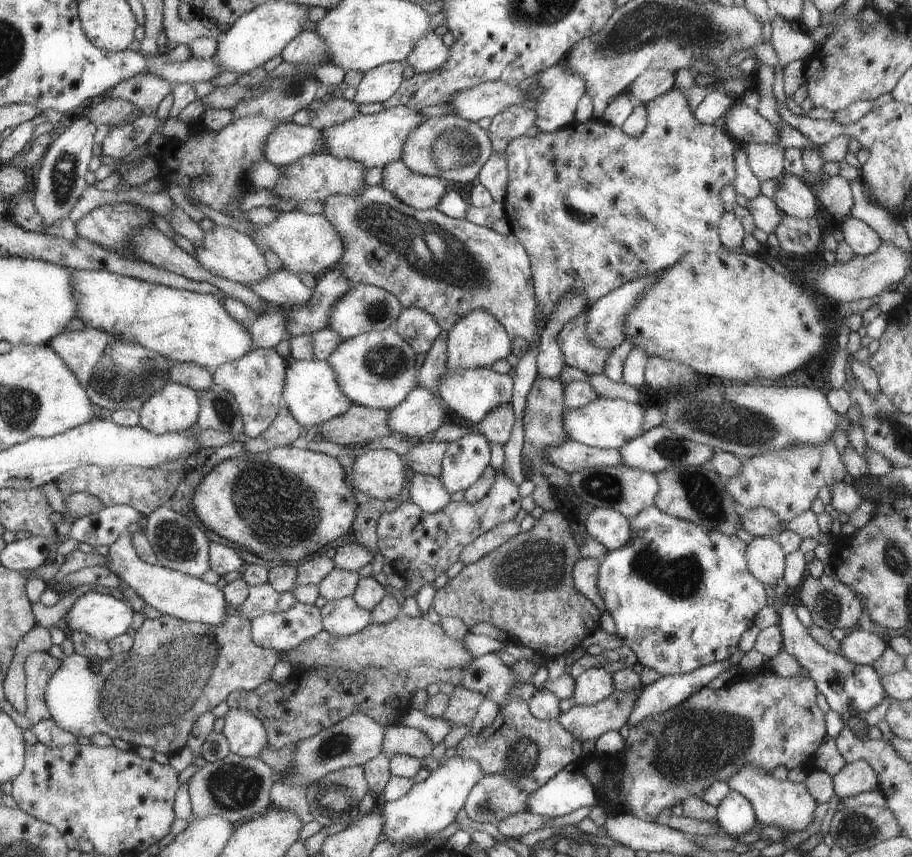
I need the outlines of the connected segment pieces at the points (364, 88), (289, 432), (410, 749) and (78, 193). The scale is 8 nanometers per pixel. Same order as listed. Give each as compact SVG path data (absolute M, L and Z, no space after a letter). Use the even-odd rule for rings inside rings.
M387 62L364 73L356 88L354 102L356 104L383 103L388 100L404 82L402 74L405 62Z
M282 402L280 412L274 418L274 422L260 436L248 438L244 442L246 452L258 454L276 447L290 446L306 430L307 428L292 416L288 406Z
M402 724L389 725L385 734L383 753L392 758L394 754L404 754L422 759L428 757L435 745L421 730Z
M86 114L77 119L62 135L56 137L54 144L42 160L39 171L35 203L44 216L46 226L54 226L56 222L68 218L84 192L88 190L88 172L90 162L94 158L94 144L96 144L96 132L98 124L90 120Z

